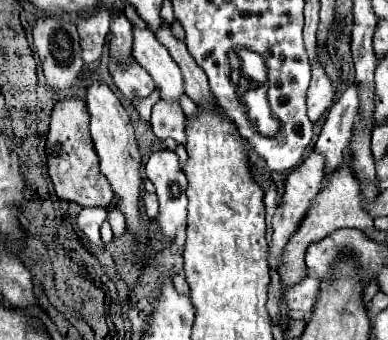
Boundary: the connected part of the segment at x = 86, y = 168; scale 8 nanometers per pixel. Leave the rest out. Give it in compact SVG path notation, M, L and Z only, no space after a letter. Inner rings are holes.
M66 97L56 101L50 119L50 131L46 139L46 159L48 175L54 183L54 191L64 201L76 201L78 205L100 205L108 207L112 203L112 187L108 179L100 173L100 157L94 151L90 137L90 115L86 103L78 97Z

